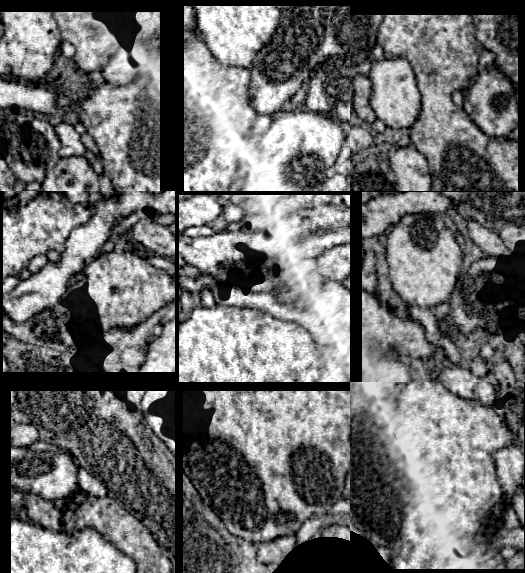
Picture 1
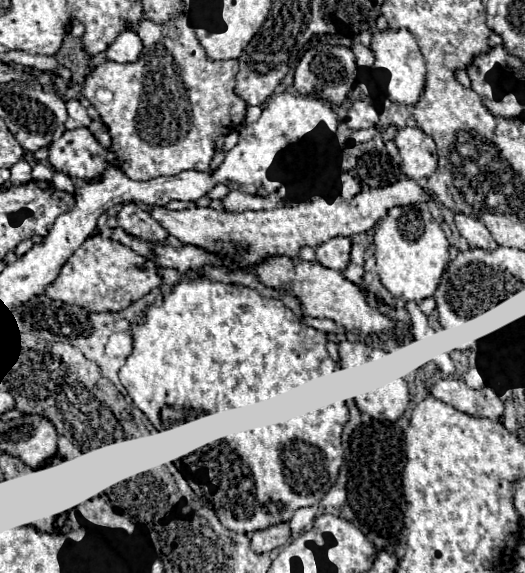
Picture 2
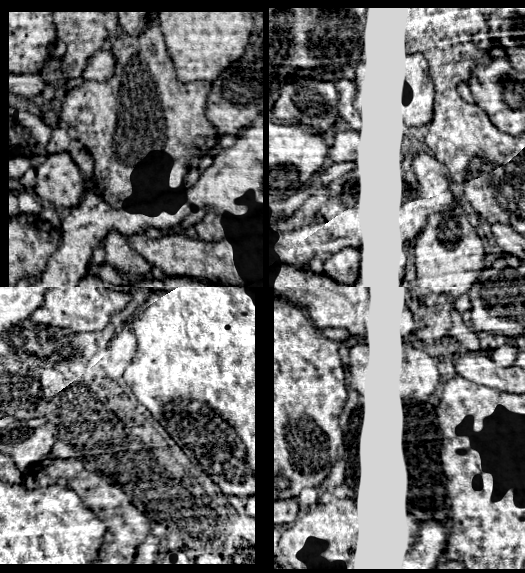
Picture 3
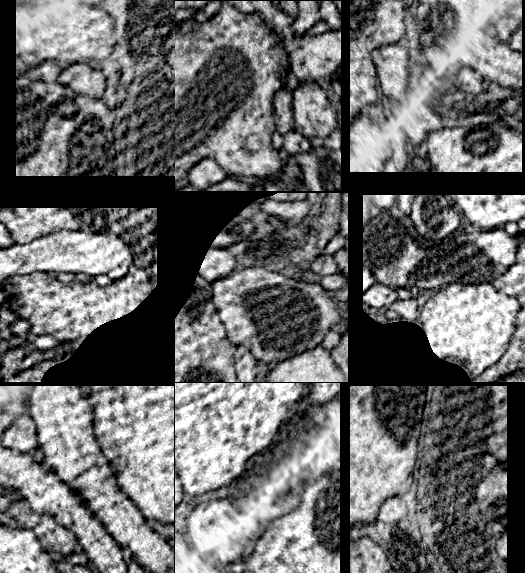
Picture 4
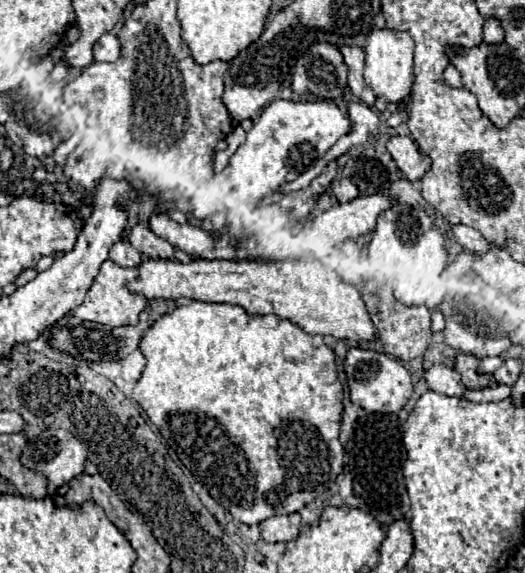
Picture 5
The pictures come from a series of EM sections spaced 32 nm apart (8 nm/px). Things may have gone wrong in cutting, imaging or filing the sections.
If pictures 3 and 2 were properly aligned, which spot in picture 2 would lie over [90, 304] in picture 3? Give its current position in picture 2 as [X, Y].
[111, 284]

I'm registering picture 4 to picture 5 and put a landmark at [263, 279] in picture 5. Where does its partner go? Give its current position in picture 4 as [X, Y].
[86, 485]

